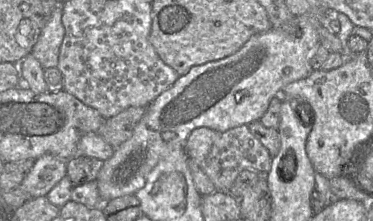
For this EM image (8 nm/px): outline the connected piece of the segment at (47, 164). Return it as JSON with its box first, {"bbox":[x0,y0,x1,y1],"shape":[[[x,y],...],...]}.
{"bbox":[19,154,67,198],"shape":[[[50,154],[39,157],[19,187],[31,198],[46,196],[67,175],[66,162]]]}

